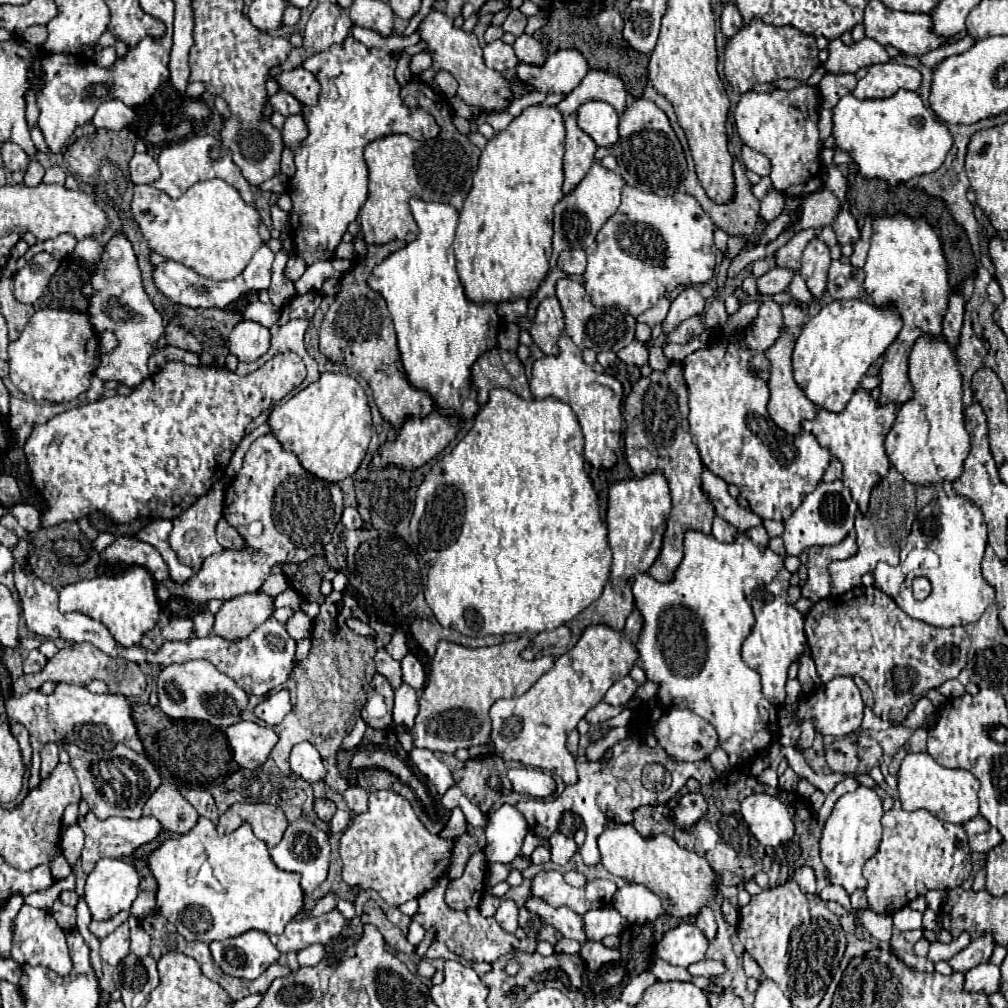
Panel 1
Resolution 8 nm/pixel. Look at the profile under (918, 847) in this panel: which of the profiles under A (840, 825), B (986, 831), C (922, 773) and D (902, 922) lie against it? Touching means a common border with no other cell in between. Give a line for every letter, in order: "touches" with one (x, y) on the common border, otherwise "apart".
A: touches (875, 852)
B: touches (966, 838)
C: touches (931, 813)
D: touches (899, 909)

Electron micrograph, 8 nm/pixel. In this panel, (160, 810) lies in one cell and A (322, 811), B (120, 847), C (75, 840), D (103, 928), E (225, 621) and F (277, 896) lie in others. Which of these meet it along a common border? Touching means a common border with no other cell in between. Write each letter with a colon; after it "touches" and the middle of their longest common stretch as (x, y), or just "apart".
A: apart
B: touches (154, 818)
C: apart
D: apart
E: apart
F: touches (191, 828)

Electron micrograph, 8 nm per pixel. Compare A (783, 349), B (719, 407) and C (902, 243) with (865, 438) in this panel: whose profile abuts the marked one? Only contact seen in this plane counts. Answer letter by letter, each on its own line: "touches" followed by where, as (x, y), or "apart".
A: touches (810, 418)
B: touches (819, 442)
C: touches (887, 403)

